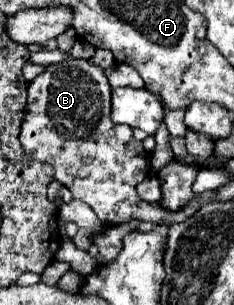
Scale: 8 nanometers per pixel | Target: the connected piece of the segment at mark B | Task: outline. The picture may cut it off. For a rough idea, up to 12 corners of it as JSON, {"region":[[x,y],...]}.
{"region":[[89,60],[29,82],[25,152],[103,224],[180,223],[135,186],[149,160],[111,122]]}

